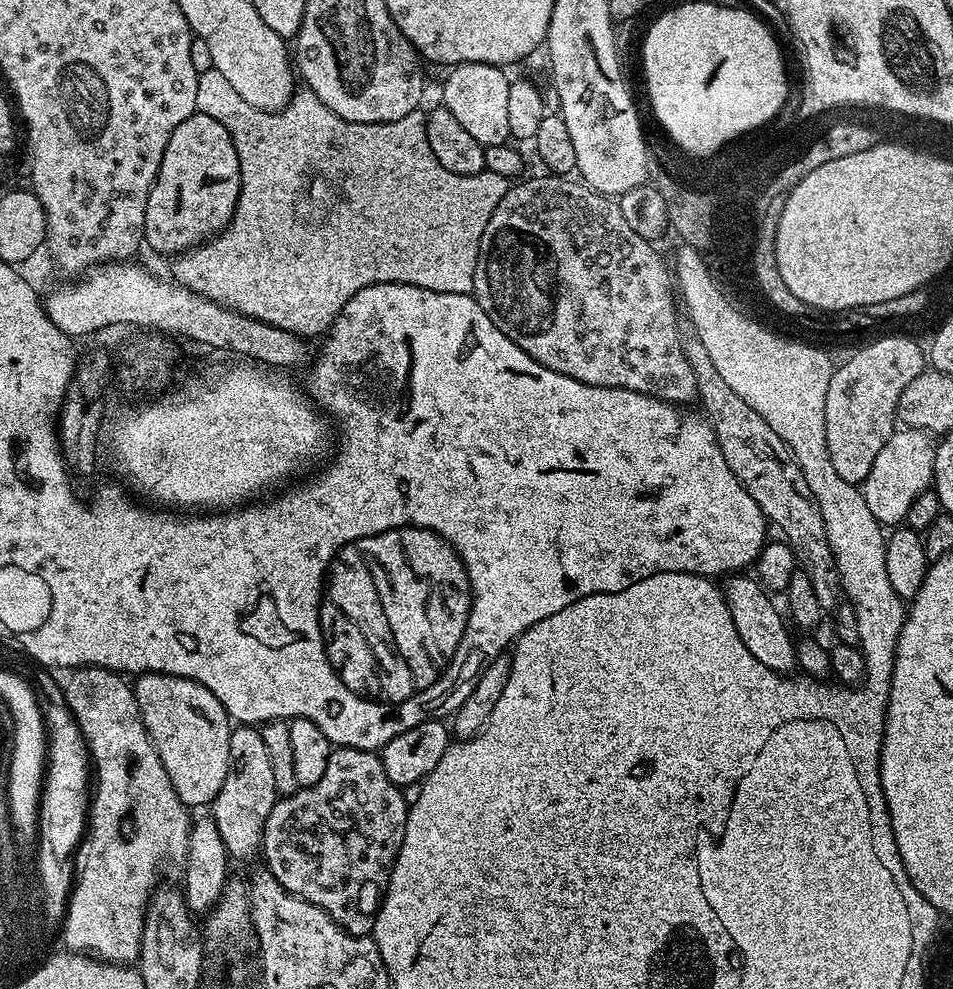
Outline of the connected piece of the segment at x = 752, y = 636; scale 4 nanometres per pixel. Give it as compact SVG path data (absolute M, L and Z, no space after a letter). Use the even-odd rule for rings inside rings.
M748 574L729 575L723 581L722 591L730 610L730 618L734 618L734 630L738 630L738 638L742 638L742 646L746 646L746 650L750 650L750 654L754 654L754 658L758 658L762 666L781 674L791 673L791 668L797 667L794 636L788 633L789 625L786 620L784 625L784 620L772 601L775 599L764 591L759 580Z

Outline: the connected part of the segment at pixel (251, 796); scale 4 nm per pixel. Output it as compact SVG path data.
M236 726L230 734L230 766L222 790L210 805L210 817L217 824L225 849L233 861L248 860L259 853L264 838L264 823L278 799L274 773L262 734L256 726Z

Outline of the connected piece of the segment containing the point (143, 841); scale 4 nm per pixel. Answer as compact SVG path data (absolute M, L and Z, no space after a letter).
M74 668L67 676L62 700L68 705L82 730L84 741L88 743L90 760L94 765L94 791L90 796L86 835L74 857L72 896L62 923L63 947L110 964L131 965L140 955L144 911L158 887L156 879L160 876L160 867L164 860L168 864L175 860L180 862L187 854L190 809L178 798L170 782L170 774L166 774L166 766L162 766L162 758L158 758L158 750L154 750L148 738L133 685L129 681L127 684L121 673L112 672L109 668Z

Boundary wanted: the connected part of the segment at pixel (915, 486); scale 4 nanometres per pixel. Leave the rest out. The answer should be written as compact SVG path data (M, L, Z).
M903 427L892 433L886 446L878 452L878 457L865 478L862 491L870 514L882 526L901 525L908 517L910 506L918 494L929 489L933 474L935 452L933 437L917 428Z

